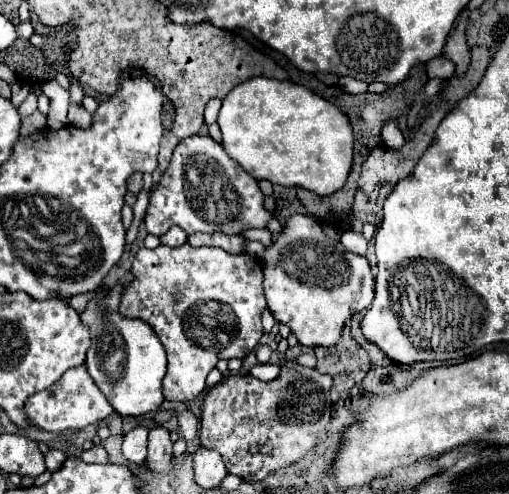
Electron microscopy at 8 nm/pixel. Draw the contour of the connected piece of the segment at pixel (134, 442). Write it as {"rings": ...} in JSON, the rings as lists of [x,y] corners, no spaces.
{"rings":[[[134,427],[124,435],[124,457],[136,465],[142,465],[146,459],[146,437],[148,429],[146,427]]]}

